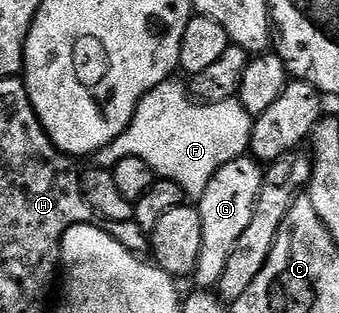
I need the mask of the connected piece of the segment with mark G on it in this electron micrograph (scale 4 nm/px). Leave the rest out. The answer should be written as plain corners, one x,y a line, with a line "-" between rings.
244,156
225,164
209,180
209,188
197,200
197,209
201,216
201,256
197,260
197,268
193,275
194,285
199,288
218,287
221,272
225,272
225,264
233,253
233,244
249,228
249,220
253,220
253,208
257,204
257,196
261,192
264,167
250,156

